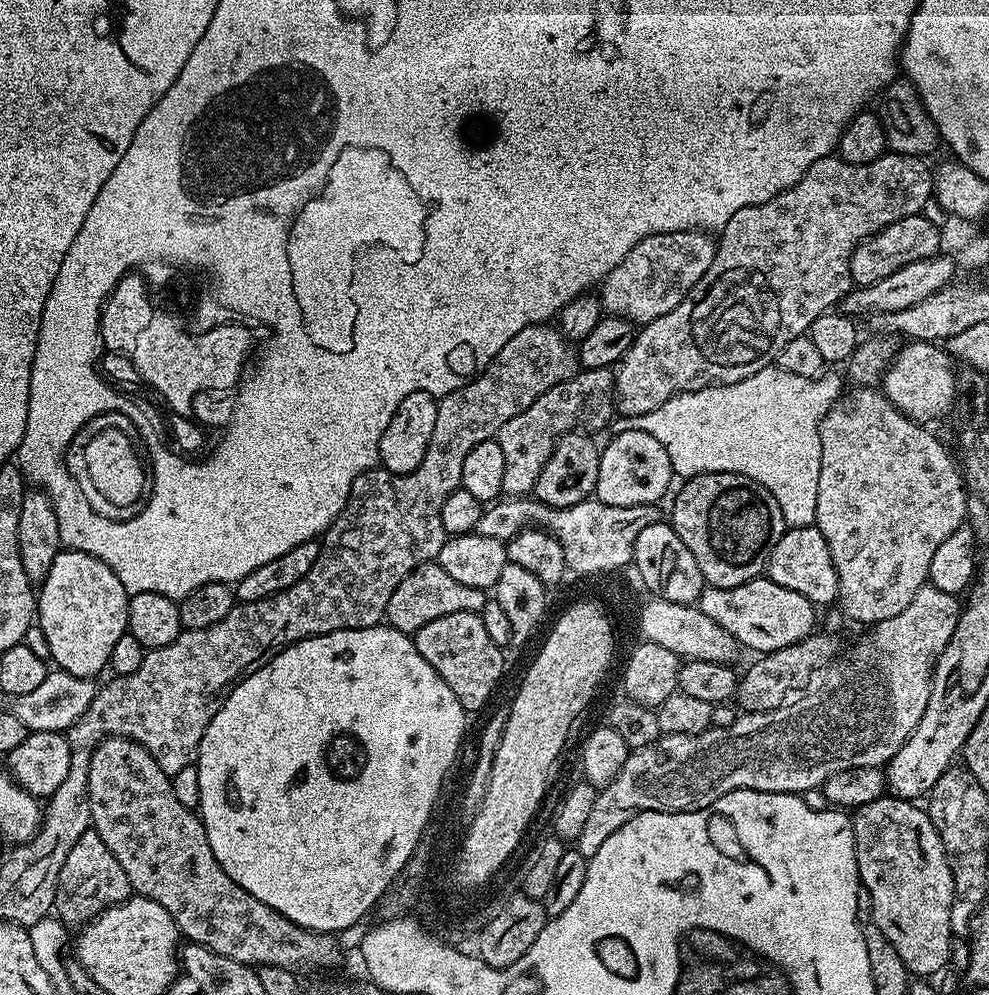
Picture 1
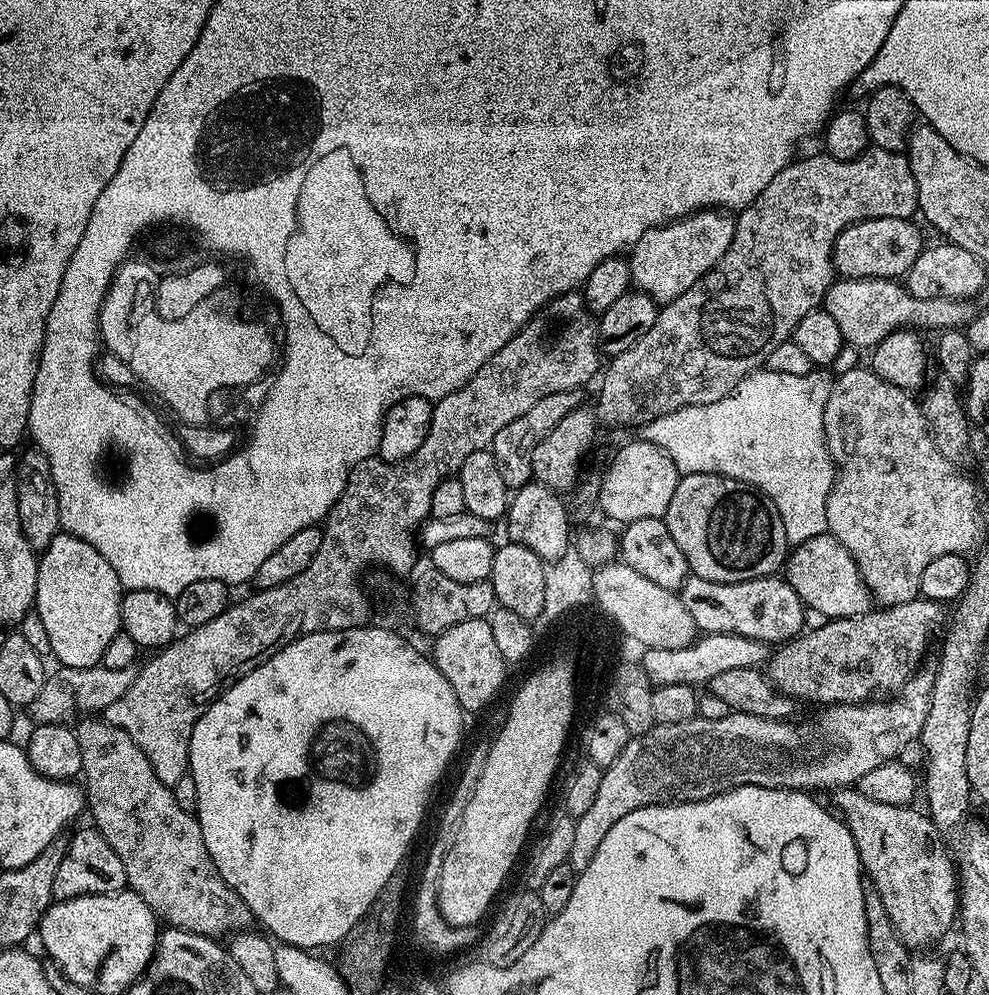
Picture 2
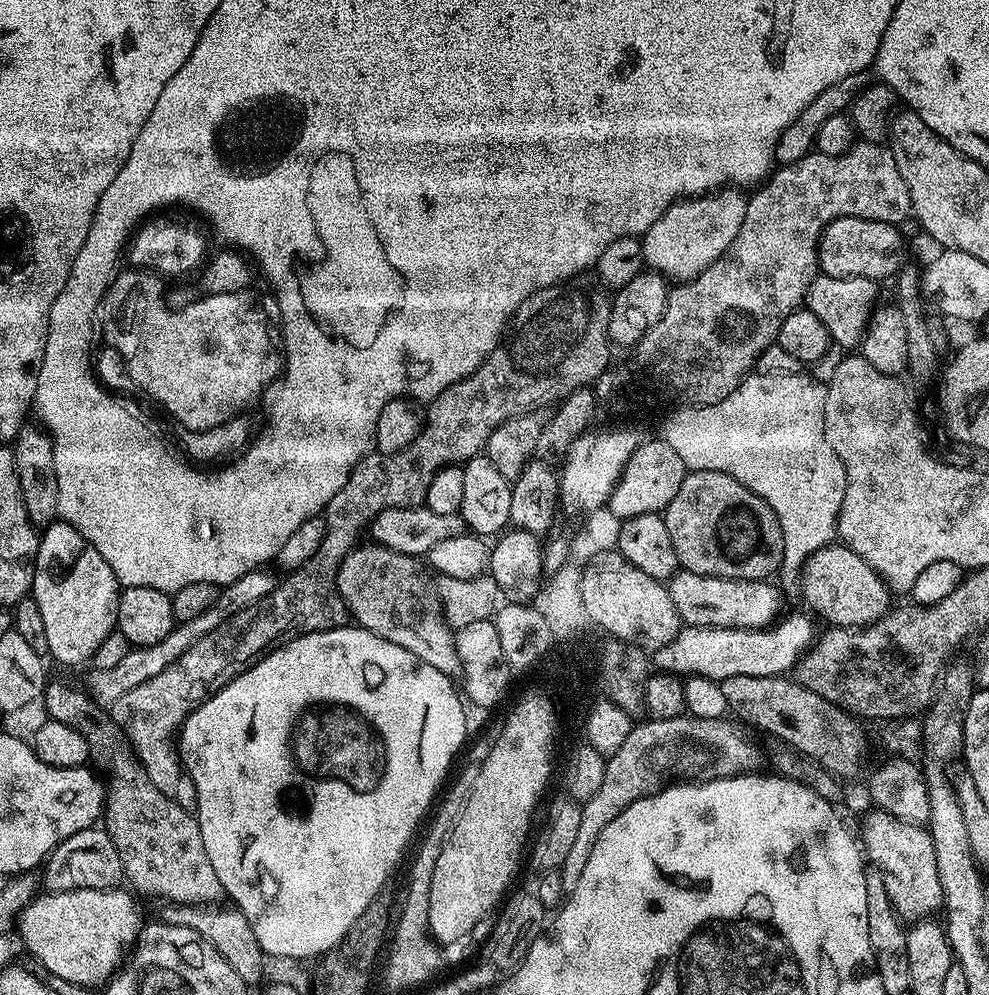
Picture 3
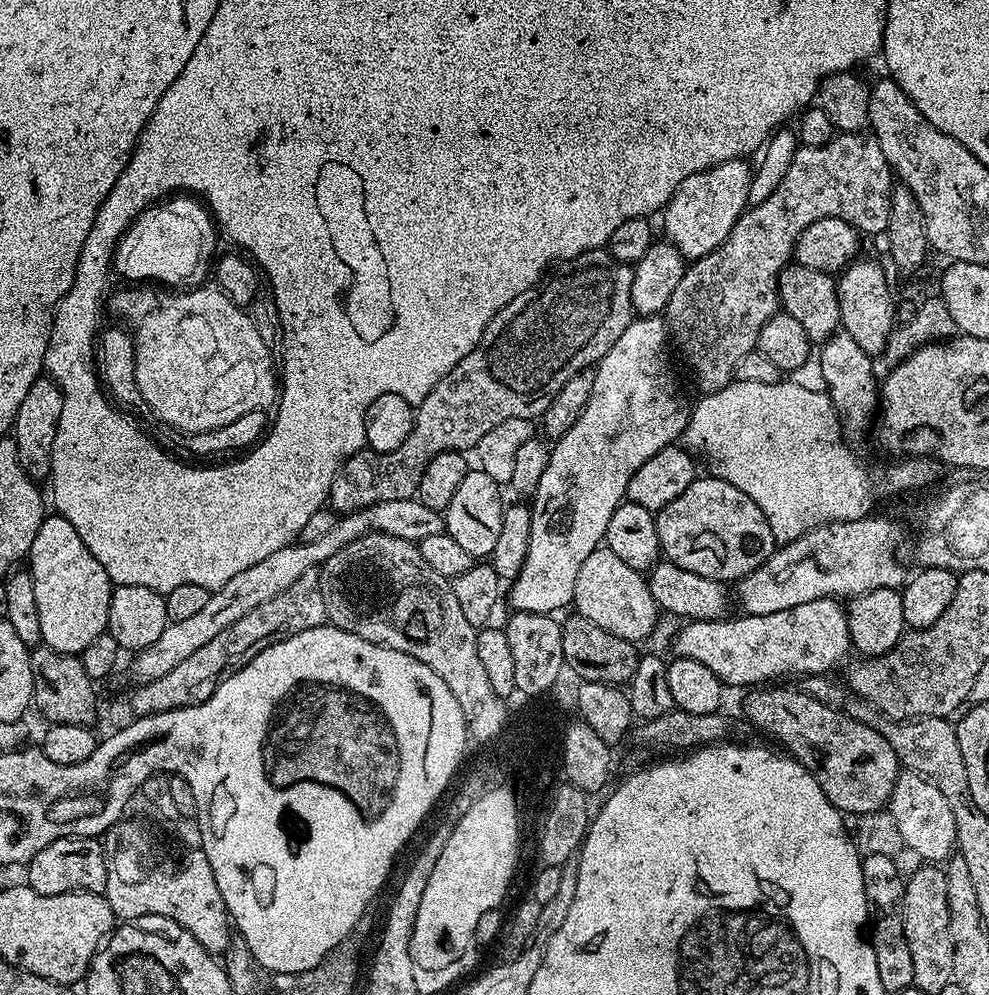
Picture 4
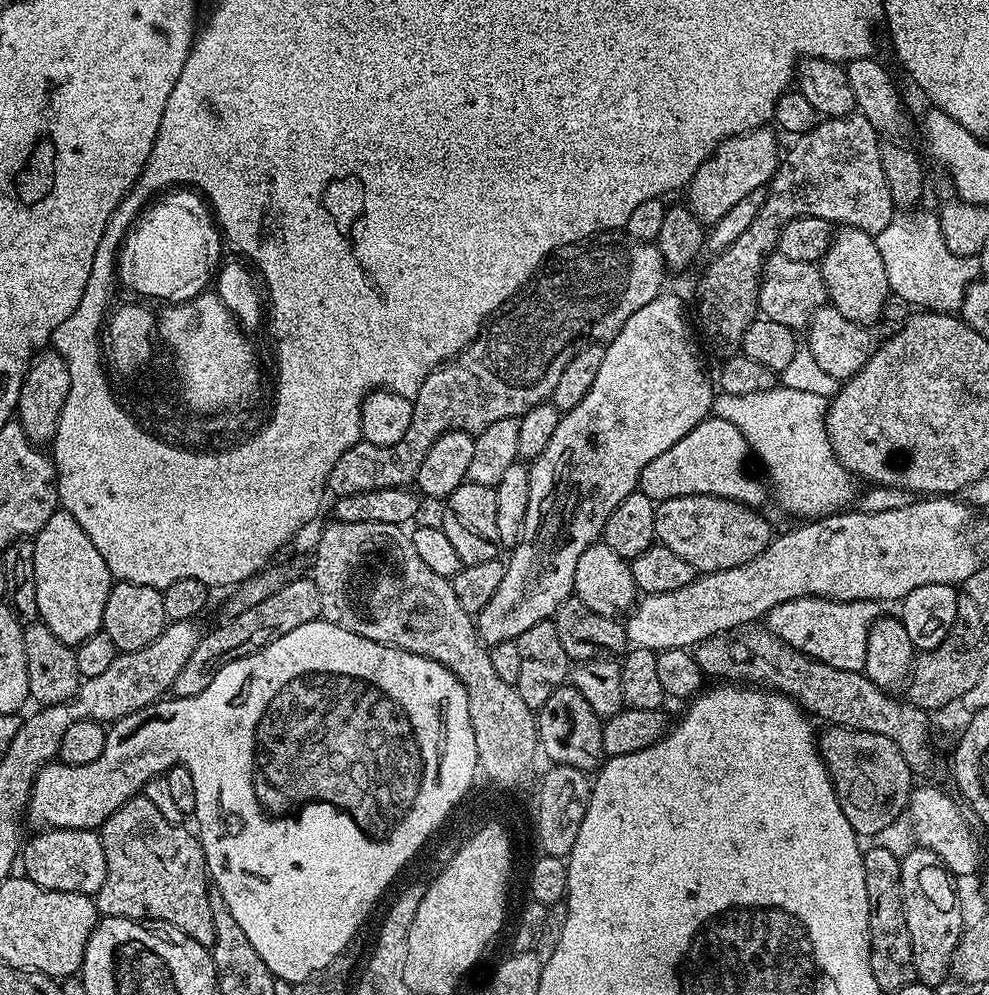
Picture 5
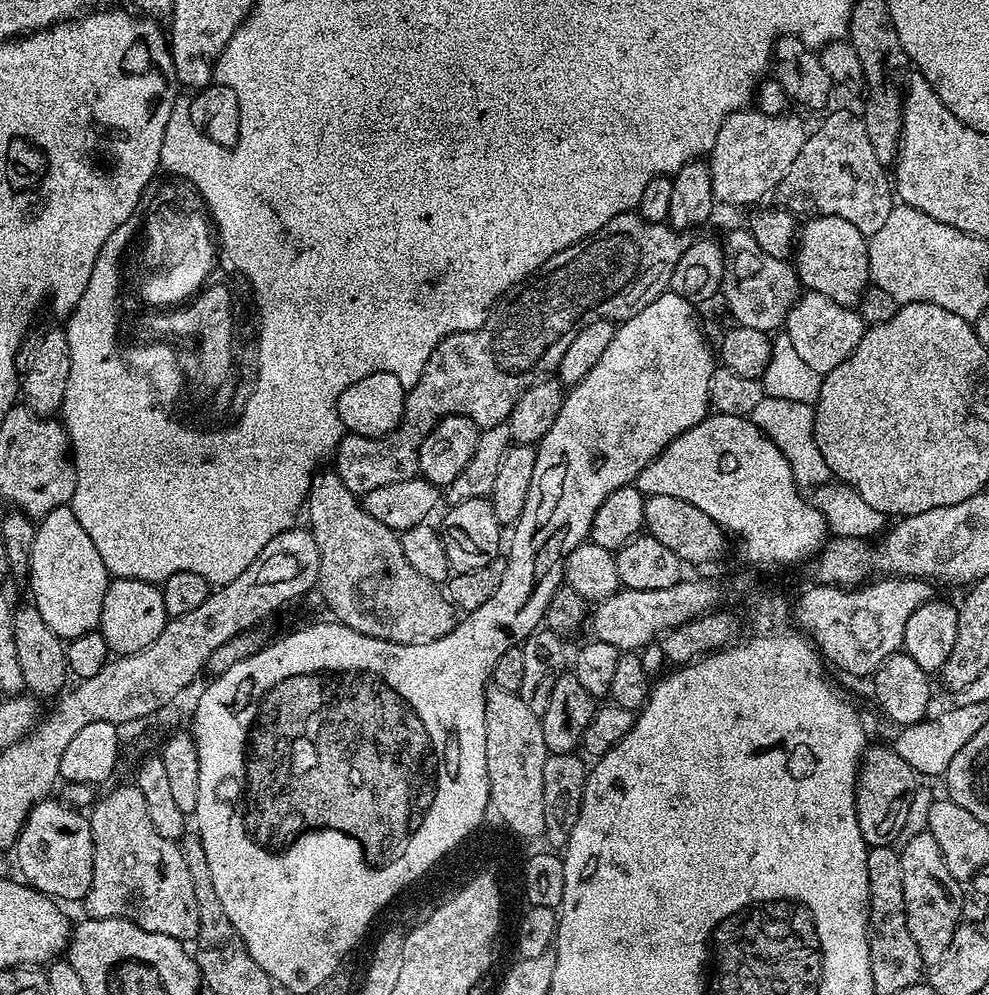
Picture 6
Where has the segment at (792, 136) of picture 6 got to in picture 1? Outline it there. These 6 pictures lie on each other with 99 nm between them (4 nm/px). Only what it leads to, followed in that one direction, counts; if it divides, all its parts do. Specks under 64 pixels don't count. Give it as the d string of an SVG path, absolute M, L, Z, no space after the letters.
M697 230L642 238L603 280L598 292L603 311L610 316L625 316L637 326L662 318L662 314L670 314L700 281L702 274L710 270L710 262L714 262L717 241L708 236L711 235L707 231Z

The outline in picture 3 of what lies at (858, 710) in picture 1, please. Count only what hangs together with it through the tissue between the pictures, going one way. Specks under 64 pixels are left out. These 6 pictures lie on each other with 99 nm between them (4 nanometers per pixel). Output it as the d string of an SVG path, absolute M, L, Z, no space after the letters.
M685 714L678 718L648 718L645 721L645 724L637 723L630 730L626 742L607 757L602 786L598 786L594 798L583 801L578 834L572 849L566 854L566 862L562 862L558 869L565 893L578 886L578 878L582 878L582 869L586 866L586 858L590 858L598 834L602 834L602 830L606 830L606 826L610 826L610 822L614 822L614 818L618 818L618 814L638 798L653 796L655 792L681 782L703 782L722 776L748 774L762 764L757 747L740 737L741 729L731 719L715 720Z

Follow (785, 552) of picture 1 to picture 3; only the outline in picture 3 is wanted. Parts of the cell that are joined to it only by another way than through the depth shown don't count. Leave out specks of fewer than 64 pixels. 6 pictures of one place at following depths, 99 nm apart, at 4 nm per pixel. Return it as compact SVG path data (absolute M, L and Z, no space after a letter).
M840 542L819 548L804 563L799 584L804 591L805 602L813 608L811 611L817 617L820 615L822 619L829 620L829 625L838 628L867 628L890 611L888 584L861 556L854 554Z

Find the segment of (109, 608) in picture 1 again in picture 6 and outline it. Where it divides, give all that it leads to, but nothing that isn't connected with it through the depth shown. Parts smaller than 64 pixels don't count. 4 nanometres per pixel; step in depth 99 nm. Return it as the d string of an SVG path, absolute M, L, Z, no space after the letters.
M71 507L55 508L50 510L50 514L39 517L34 534L34 550L30 550L26 584L32 587L31 603L36 605L38 614L42 614L42 622L46 622L54 634L67 642L87 632L97 631L102 614L102 598L106 598L109 583L110 574L102 557L94 547L94 542L90 542L90 534L82 530L82 522L74 518Z

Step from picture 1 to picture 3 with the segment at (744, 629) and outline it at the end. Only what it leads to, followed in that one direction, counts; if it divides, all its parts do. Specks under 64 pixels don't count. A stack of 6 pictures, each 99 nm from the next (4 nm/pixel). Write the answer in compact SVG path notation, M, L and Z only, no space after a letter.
M677 570L666 587L674 610L688 626L766 628L781 615L780 592L768 580L731 580Z

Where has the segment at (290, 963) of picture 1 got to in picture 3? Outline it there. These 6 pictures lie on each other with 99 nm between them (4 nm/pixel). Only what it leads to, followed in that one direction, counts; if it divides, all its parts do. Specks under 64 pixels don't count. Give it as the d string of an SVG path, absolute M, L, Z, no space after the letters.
M49 679L44 686L44 695L42 697L42 705L48 711L47 715L51 719L62 722L66 726L74 726L74 730L78 730L78 734L82 734L82 738L86 738L88 743L88 755L93 761L97 760L100 764L108 764L108 776L106 780L106 799L104 801L104 814L102 817L103 827L106 829L108 836L114 842L114 846L118 850L120 855L120 861L124 867L124 874L127 883L132 883L134 887L140 892L145 892L148 896L161 896L162 899L168 900L164 902L171 902L173 905L179 906L182 904L190 904L193 906L203 905L205 902L212 902L216 897L220 898L222 889L218 878L214 874L214 866L210 866L210 858L206 858L206 848L202 846L202 834L200 833L200 827L196 821L193 813L186 811L182 806L176 804L175 799L172 796L162 794L158 790L154 790L154 784L150 782L150 778L146 774L146 770L138 759L137 753L133 751L131 747L126 743L126 737L119 724L112 719L111 715L101 705L95 704L92 701L91 696L88 695L87 691L83 687L75 688L72 684L67 684L64 680L52 680Z

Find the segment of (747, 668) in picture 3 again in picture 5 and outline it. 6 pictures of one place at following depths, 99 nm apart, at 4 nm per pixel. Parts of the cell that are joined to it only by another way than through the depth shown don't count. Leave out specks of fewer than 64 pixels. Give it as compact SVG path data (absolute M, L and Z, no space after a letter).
M817 596L798 598L774 606L766 617L768 631L779 640L794 646L802 654L838 666L838 670L863 672L866 662L866 642L872 624L878 618L877 601L874 600L823 600Z

